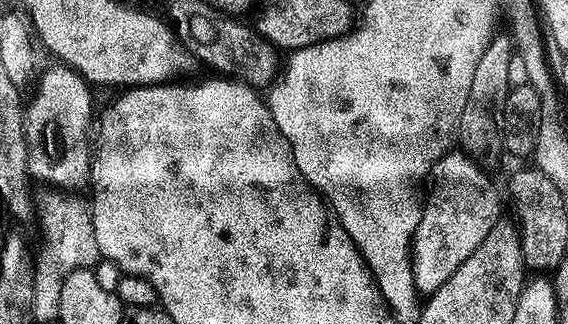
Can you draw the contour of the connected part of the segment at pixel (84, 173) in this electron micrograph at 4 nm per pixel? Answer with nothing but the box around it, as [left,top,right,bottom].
[24,65,92,190]

